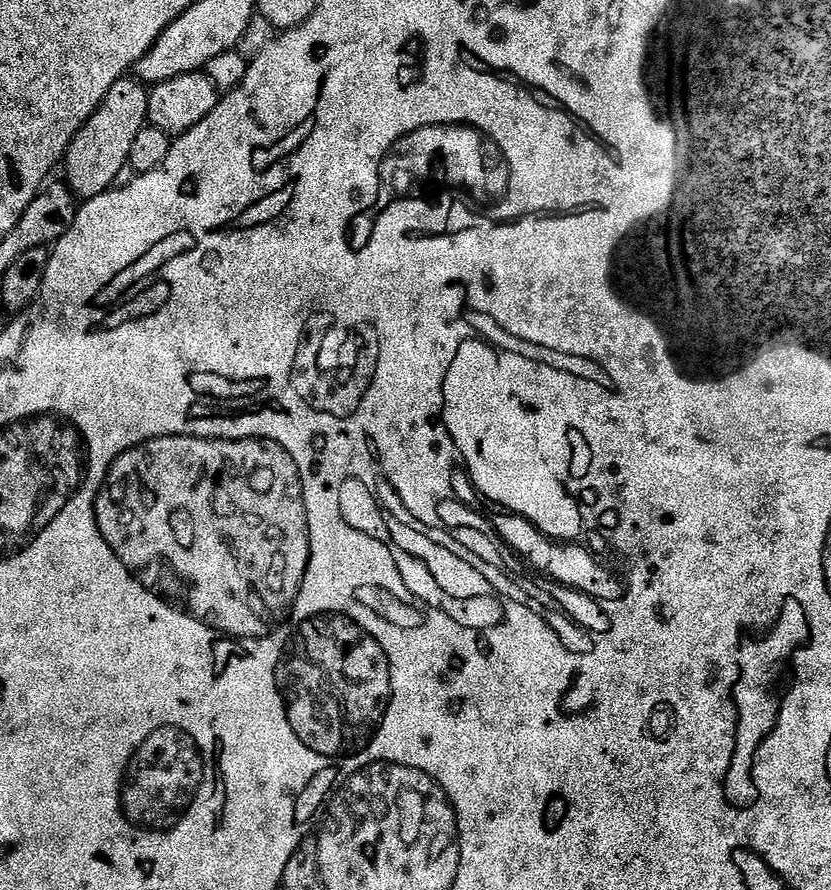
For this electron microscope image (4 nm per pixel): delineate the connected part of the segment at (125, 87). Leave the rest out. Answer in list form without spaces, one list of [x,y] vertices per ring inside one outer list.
[[[135,78],[114,82],[114,86],[110,86],[110,94],[106,94],[100,104],[100,109],[72,140],[66,157],[66,183],[81,201],[92,200],[109,191],[119,181],[116,179],[126,172],[130,146],[148,124],[148,93],[149,89]]]

